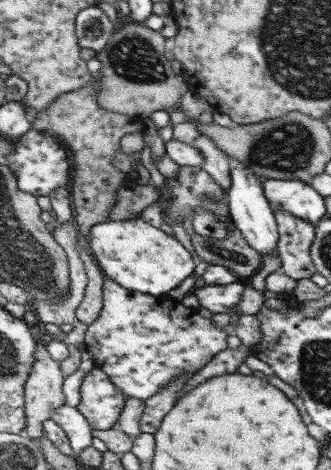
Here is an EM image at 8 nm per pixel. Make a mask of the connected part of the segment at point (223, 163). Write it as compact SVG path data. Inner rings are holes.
M199 133L193 145L197 146L204 155L205 161L202 168L208 171L208 174L218 183L223 189L224 193L230 184L230 169L228 155L223 153L211 139L205 134Z

